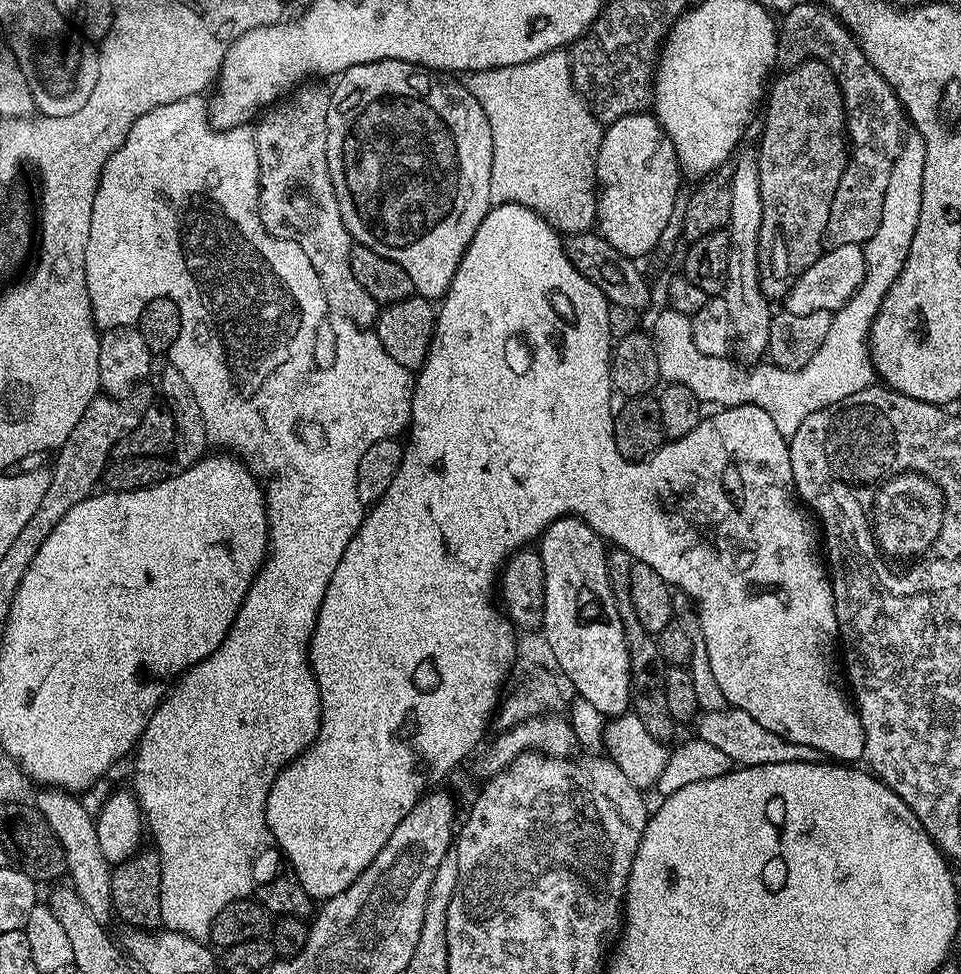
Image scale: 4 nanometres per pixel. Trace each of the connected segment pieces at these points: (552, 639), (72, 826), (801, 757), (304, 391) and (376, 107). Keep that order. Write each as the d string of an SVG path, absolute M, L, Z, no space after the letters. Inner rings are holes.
M564 516L544 529L543 536L538 540L538 551L544 567L542 631L549 644L555 667L574 689L575 695L586 698L586 702L594 705L604 717L624 715L629 711L632 702L632 671L626 650L624 628L619 621L622 610L616 604L608 577L609 549L605 541L580 517Z
M45 787L40 790L34 801L37 812L43 816L44 821L54 830L62 850L66 854L66 876L70 887L76 891L78 898L90 910L90 914L99 924L107 925L108 916L112 912L112 870L113 865L108 863L98 846L98 830L93 813L84 809L83 799L69 794L58 788Z
M728 706L722 712L700 712L695 724L695 735L702 742L710 742L715 749L722 750L733 765L742 768L778 762L817 762L822 756L821 752L810 746L790 742L778 734L770 734L766 726L758 726L758 722L754 722L754 718L750 718L750 714L740 708Z
M203 95L182 98L178 102L158 106L132 123L126 142L122 142L108 156L102 170L94 194L94 214L90 214L90 238L84 247L84 265L88 277L86 290L90 294L92 316L97 325L107 325L108 316L139 318L148 303L159 296L170 298L179 306L182 335L170 349L171 367L177 368L182 378L186 378L186 386L190 386L202 410L202 418L206 418L209 441L213 445L221 444L224 447L221 449L231 450L237 457L243 458L252 473L262 478L264 502L268 505L269 553L226 638L218 650L214 650L214 654L189 668L171 685L170 691L154 710L146 730L140 735L138 751L135 753L134 795L140 802L140 811L146 817L151 835L152 832L156 835L154 848L160 854L162 866L161 925L167 931L181 932L201 942L211 937L214 918L222 914L227 904L253 895L252 859L263 846L264 836L266 840L269 835L266 798L270 794L270 786L289 762L297 760L316 741L320 729L320 691L316 685L316 675L308 663L308 643L312 637L312 627L316 625L318 610L322 606L322 598L326 594L326 586L330 586L330 578L334 578L334 570L338 570L338 562L342 562L342 554L346 554L350 538L359 530L366 515L366 505L358 499L356 448L364 448L364 440L374 441L374 434L368 430L368 426L376 432L388 432L393 438L401 435L396 424L405 429L409 427L413 386L410 376L396 376L396 368L388 368L388 355L385 355L375 331L362 330L329 308L318 282L318 274L314 274L314 266L310 266L310 258L306 258L306 250L302 250L296 240L283 240L265 230L264 223L260 221L260 167L254 131L247 123L223 130L215 128L210 119L209 105L204 99Z
M379 60L366 62L341 72L331 89L332 97L328 107L328 137L326 138L326 162L330 166L330 178L334 182L334 194L338 198L338 210L342 210L342 222L346 222L346 230L353 241L367 248L373 248L382 258L390 258L390 262L398 262L406 274L410 274L410 282L415 295L429 298L442 298L447 294L450 282L462 262L464 252L470 246L478 226L482 226L482 218L486 218L488 209L493 207L490 198L491 170L491 132L490 125L483 114L478 101L463 83L456 78L433 72L431 68L423 68L420 64L411 64L401 60Z

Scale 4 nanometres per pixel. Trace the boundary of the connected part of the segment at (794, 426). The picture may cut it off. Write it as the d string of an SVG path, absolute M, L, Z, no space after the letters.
M912 130L905 135L904 145L900 148L898 158L894 162L894 170L890 170L890 182L886 186L886 198L882 202L882 222L878 226L878 230L874 230L871 238L863 244L864 261L866 262L866 274L862 278L862 282L858 286L856 293L840 307L837 312L832 313L832 321L830 322L830 334L826 334L826 342L822 342L822 346L818 346L818 354L814 354L814 358L810 358L810 362L806 362L806 366L802 366L798 370L790 370L789 368L779 368L777 364L771 362L760 362L752 368L749 372L743 372L739 368L739 363L731 364L731 359L728 358L714 358L702 354L702 350L698 350L698 346L694 346L694 334L692 333L692 321L686 314L682 314L678 310L669 308L667 306L661 307L662 310L656 316L656 321L652 324L650 335L652 338L652 345L658 354L658 370L660 371L660 378L664 384L677 384L678 386L686 386L686 390L691 390L697 398L705 405L716 404L712 406L719 406L720 408L733 408L739 404L753 404L762 410L766 410L766 414L770 414L770 418L774 418L774 426L778 426L778 434L782 434L785 438L790 438L798 430L798 426L802 426L802 422L806 422L806 418L810 418L810 414L814 414L814 410L822 410L826 406L834 406L834 402L842 402L842 398L850 398L850 394L858 394L858 390L866 390L873 387L874 381L877 379L876 369L872 366L872 351L868 349L868 335L872 329L878 310L882 306L882 298L886 298L886 294L890 290L890 286L894 286L894 282L898 278L898 274L902 274L902 266L906 262L906 254L910 254L910 242L914 242L914 230L918 230L918 214L922 210L922 170L926 166L926 146L924 140L920 137L919 132Z

